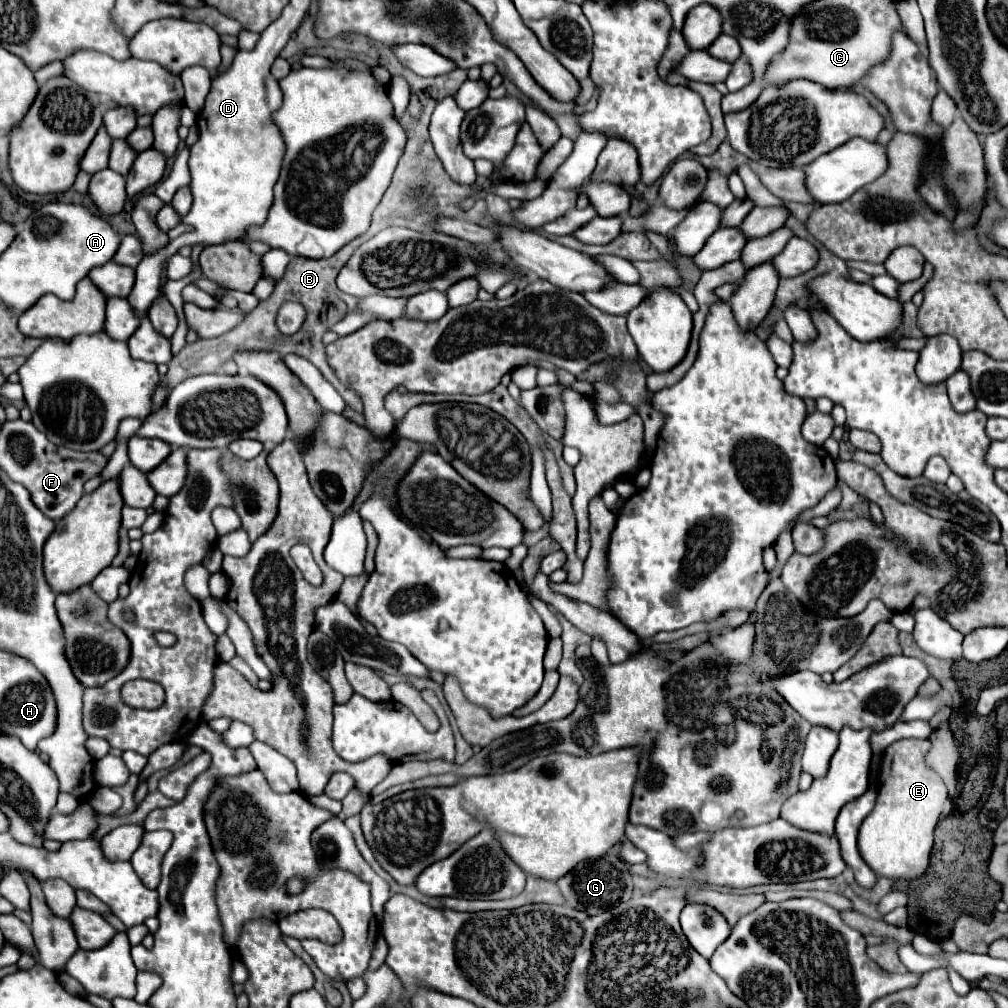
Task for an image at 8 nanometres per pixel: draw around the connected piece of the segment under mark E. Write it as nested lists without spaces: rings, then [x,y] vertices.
[[[901,739],[885,751],[877,803],[859,829],[859,851],[879,877],[913,879],[929,865],[933,831],[947,801],[945,783],[925,765],[929,749],[929,739]]]

